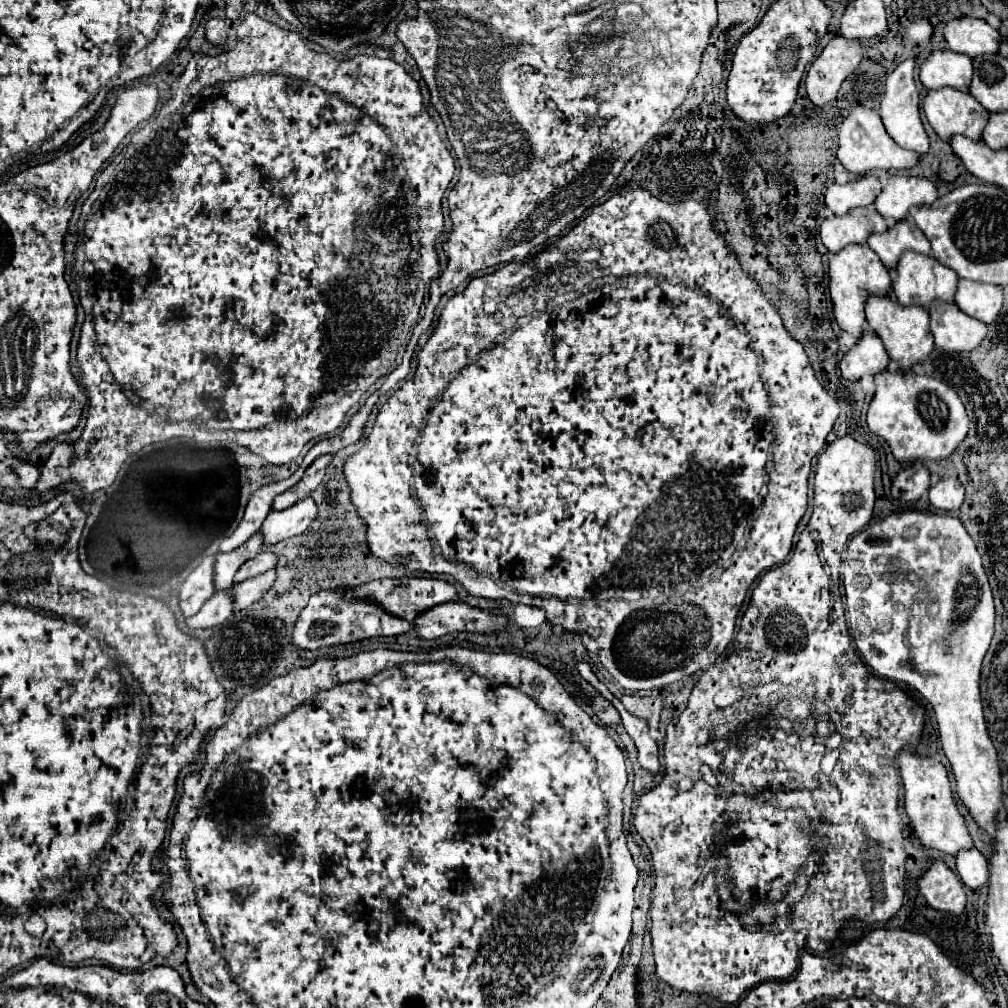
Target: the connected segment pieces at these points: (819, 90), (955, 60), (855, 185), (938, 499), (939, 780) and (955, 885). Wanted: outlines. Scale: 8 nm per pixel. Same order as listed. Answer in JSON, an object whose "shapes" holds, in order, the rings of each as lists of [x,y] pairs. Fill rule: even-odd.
{"shapes":[[[[844,36],[832,38],[808,70],[808,98],[816,106],[824,106],[834,100],[842,82],[858,68],[860,60],[862,44],[858,40],[848,40]]],[[[934,50],[920,66],[920,82],[928,90],[950,86],[960,92],[970,92],[972,74],[972,60],[952,50]]],[[[866,174],[848,184],[832,184],[824,198],[826,198],[826,206],[836,216],[840,216],[840,214],[848,214],[848,210],[866,208],[874,204],[880,190],[882,190],[880,180],[872,174]]],[[[944,478],[930,488],[930,504],[936,510],[954,512],[964,502],[964,486],[958,478]]],[[[902,750],[898,754],[898,766],[904,782],[904,810],[920,842],[952,856],[962,848],[974,848],[972,838],[964,826],[964,818],[954,804],[944,764],[930,756],[920,756],[914,750]]],[[[940,858],[930,860],[930,866],[918,878],[918,888],[926,902],[936,910],[962,914],[966,906],[966,894],[960,878]]]]}

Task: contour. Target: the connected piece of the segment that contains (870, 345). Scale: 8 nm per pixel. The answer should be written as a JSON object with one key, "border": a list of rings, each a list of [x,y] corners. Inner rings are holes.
{"border":[[[864,332],[860,342],[842,358],[840,372],[848,382],[858,382],[862,376],[876,376],[880,370],[888,368],[890,358],[884,350],[884,344],[874,332]]]}

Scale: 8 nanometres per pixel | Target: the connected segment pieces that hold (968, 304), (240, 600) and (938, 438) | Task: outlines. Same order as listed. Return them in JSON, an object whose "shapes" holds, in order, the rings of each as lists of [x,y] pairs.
{"shapes":[[[[960,280],[958,292],[956,292],[956,306],[964,314],[984,324],[990,324],[996,320],[1002,308],[1002,288],[994,284]]],[[[276,568],[264,572],[256,578],[248,578],[244,582],[236,584],[234,586],[234,604],[236,604],[234,610],[248,608],[252,602],[260,600],[266,594],[266,590],[274,584],[274,580],[276,580]]],[[[884,370],[876,378],[876,394],[868,408],[870,432],[882,436],[896,462],[910,464],[916,460],[946,460],[954,454],[968,434],[968,414],[958,394],[944,382],[926,374]]]]}

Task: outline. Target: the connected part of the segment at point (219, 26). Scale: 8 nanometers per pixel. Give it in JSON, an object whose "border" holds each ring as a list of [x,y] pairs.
{"border":[[[214,18],[206,24],[206,38],[208,42],[212,44],[220,44],[226,40],[226,26],[224,26],[224,20],[220,18]]]}

